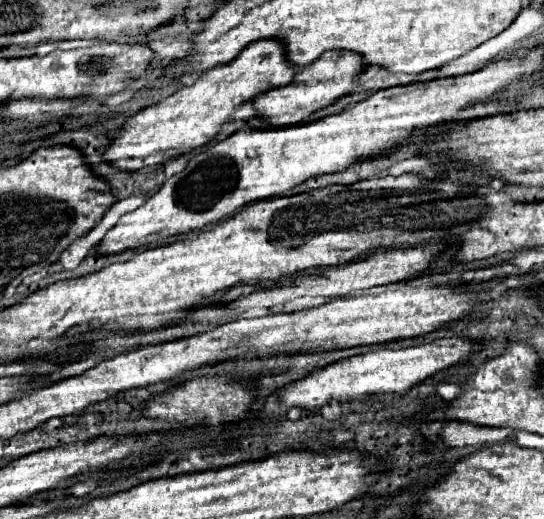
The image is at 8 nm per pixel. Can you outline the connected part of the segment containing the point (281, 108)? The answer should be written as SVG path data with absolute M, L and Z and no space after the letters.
M326 51L320 59L316 59L310 67L304 67L298 71L296 81L270 89L254 99L256 103L256 113L260 117L266 117L274 127L278 125L296 125L308 119L312 113L328 107L336 99L340 99L344 93L350 93L358 83L364 73L366 65L362 63L360 53L352 51Z

